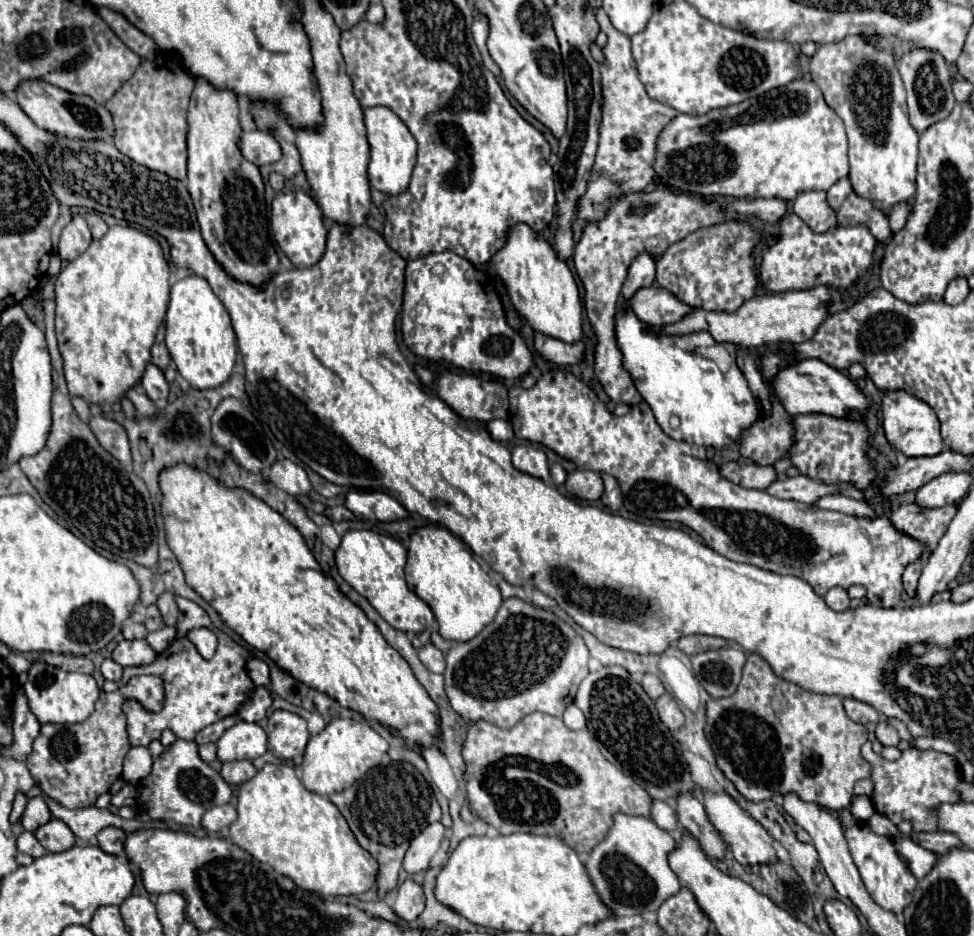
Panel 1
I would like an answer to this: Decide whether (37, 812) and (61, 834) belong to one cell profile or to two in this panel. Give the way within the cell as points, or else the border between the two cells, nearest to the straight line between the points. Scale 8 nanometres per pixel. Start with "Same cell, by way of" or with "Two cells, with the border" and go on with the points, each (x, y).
Two cells, with the border (34, 833), (38, 828), (40, 828), (40, 826), (43, 826), (44, 824), (50, 822), (50, 820), (52, 820), (53, 817)

